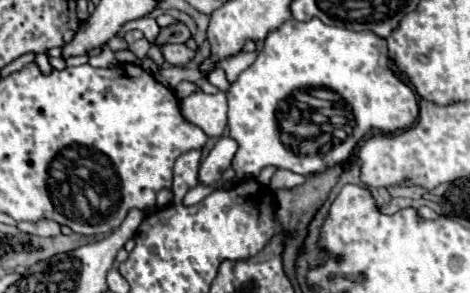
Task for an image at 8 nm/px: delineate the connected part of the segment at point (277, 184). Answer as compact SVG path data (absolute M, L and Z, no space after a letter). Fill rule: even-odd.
M276 170L272 180L270 180L270 188L278 190L278 188L294 188L298 184L302 184L306 178L300 174L292 174L290 170Z

